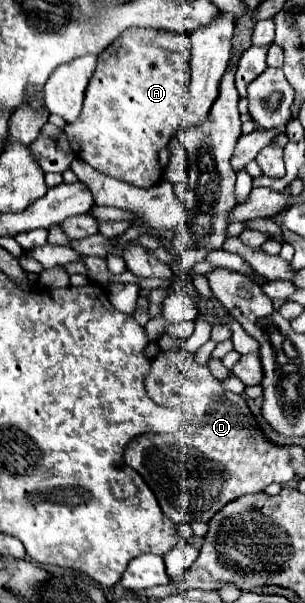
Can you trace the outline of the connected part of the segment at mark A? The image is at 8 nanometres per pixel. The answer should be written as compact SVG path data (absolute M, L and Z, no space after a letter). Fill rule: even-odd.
M130 28L128 32L124 32L124 36L120 36L120 40L114 40L100 56L98 56L98 66L96 66L96 72L86 88L86 98L84 98L84 106L82 106L82 112L80 116L76 118L76 122L68 124L64 128L66 136L68 136L68 142L70 142L70 148L72 152L84 160L86 164L90 164L92 168L112 176L112 178L118 178L122 182L128 182L128 184L134 184L138 188L152 188L156 186L160 180L162 180L162 168L160 168L160 162L158 162L158 152L170 142L170 138L176 134L176 130L180 128L180 122L182 122L182 116L184 116L184 110L188 106L188 80L190 80L190 68L188 68L188 56L190 56L190 36L188 34L180 34L180 32L166 32L166 30L150 30L150 28Z

